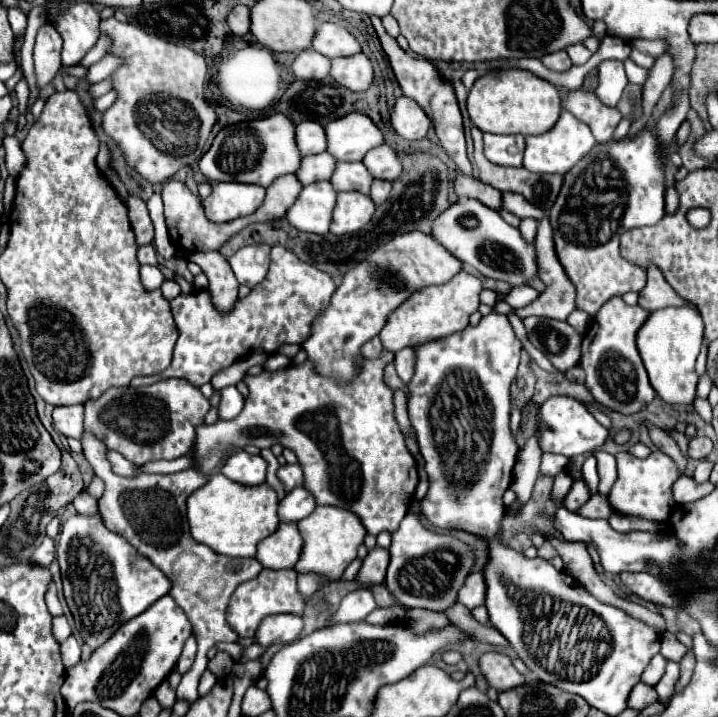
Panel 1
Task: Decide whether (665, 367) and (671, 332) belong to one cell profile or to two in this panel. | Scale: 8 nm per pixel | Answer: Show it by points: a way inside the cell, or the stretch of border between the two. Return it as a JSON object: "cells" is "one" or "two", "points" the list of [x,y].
{"cells":"one","points":[[662,364]]}

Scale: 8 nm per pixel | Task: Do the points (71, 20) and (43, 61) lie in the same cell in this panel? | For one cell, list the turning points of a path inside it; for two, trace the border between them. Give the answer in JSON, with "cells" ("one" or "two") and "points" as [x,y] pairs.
{"cells":"two","points":[[55,26],[55,28],[58,30],[59,36],[62,36],[63,39],[63,47],[61,52],[61,62],[63,66]]}

